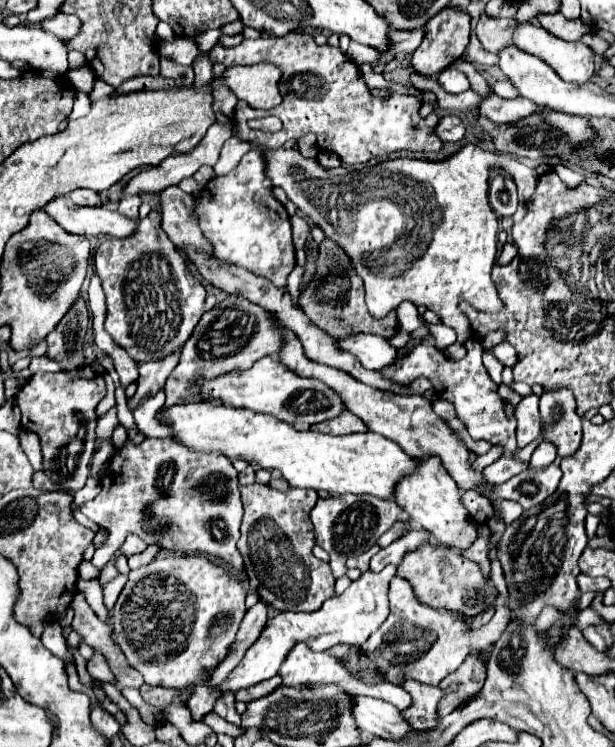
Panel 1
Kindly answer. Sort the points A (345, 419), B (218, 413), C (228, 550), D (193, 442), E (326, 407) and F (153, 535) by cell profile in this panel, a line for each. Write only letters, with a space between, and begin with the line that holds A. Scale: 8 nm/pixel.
A
B D
C F
E

